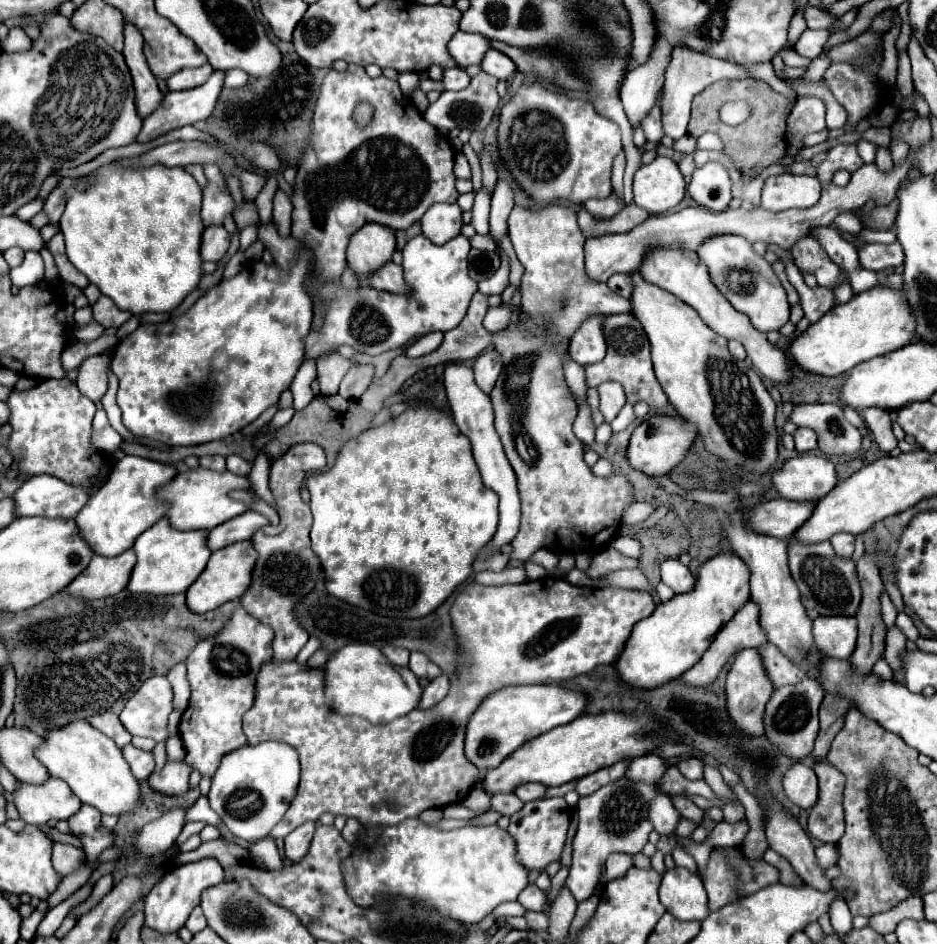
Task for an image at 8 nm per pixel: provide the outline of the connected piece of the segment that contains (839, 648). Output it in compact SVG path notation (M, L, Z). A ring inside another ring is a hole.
M819 615L813 621L813 639L827 657L849 659L857 641L857 619L847 615Z

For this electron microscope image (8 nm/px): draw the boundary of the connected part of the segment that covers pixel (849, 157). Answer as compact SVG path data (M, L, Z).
M835 145L835 147L829 151L827 159L819 165L817 177L819 177L821 185L829 185L835 171L845 169L845 171L853 173L853 171L857 171L861 165L863 165L863 159L859 157L855 145Z

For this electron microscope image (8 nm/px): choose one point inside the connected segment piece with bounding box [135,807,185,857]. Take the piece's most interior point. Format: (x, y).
(155, 838)

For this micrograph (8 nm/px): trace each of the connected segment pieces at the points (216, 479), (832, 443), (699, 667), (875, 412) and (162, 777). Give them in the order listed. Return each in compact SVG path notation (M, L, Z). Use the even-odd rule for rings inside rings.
M197 467L197 469L189 469L185 473L179 473L169 485L161 487L157 495L171 503L171 509L167 513L171 525L181 531L189 531L189 529L213 529L217 525L245 513L249 509L249 505L243 501L237 501L229 495L235 489L251 489L249 477L239 477L229 471L217 473L217 471Z
M801 403L789 417L795 425L805 425L817 433L819 449L827 455L855 453L861 447L861 433L845 421L843 409L833 403Z
M749 599L733 615L733 619L715 635L715 639L711 641L711 647L703 653L699 663L695 663L685 675L681 675L681 681L685 681L687 685L709 685L709 683L713 683L717 679L719 671L729 661L729 657L733 657L735 653L739 653L743 649L757 649L757 647L761 647L765 643L767 643L767 637L765 637L765 631L761 629L761 623L759 623L759 605ZM761 637L763 637L763 641L761 641Z
M867 407L861 411L861 417L865 421L865 425L869 427L869 431L875 437L875 443L879 445L881 451L889 453L897 447L897 439L891 431L891 419L889 419L889 411L879 409L879 407Z
M167 761L167 765L149 777L149 787L167 797L179 797L189 791L189 775L191 767L185 761Z

